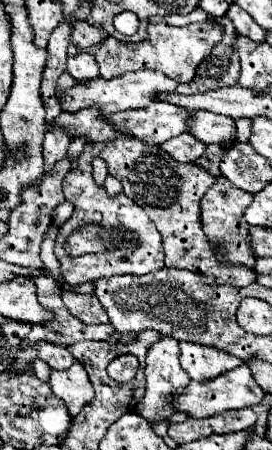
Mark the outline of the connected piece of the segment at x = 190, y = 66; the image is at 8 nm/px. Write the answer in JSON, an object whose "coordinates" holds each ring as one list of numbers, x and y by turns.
{"coordinates":[[151,16,151,24,147,32,149,32,147,40,137,42,137,44,121,42,111,36,103,40,95,52,95,60,99,64,101,78,111,80,127,72,149,68,149,70,161,70,163,74,175,78,177,82,191,82,195,78,197,66,211,54,211,48,215,48,215,44,223,40,223,28,219,28,219,22,211,18,199,24,187,24,187,26,175,28,175,26,165,24,161,16]]}

